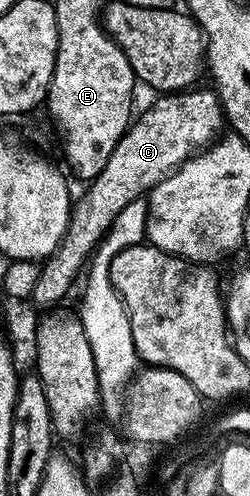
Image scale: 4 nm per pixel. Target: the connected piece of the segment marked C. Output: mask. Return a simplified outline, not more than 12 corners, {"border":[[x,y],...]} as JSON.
{"border":[[168,92],[132,119],[42,261],[30,299],[71,292],[129,202],[225,128],[218,92]]}

